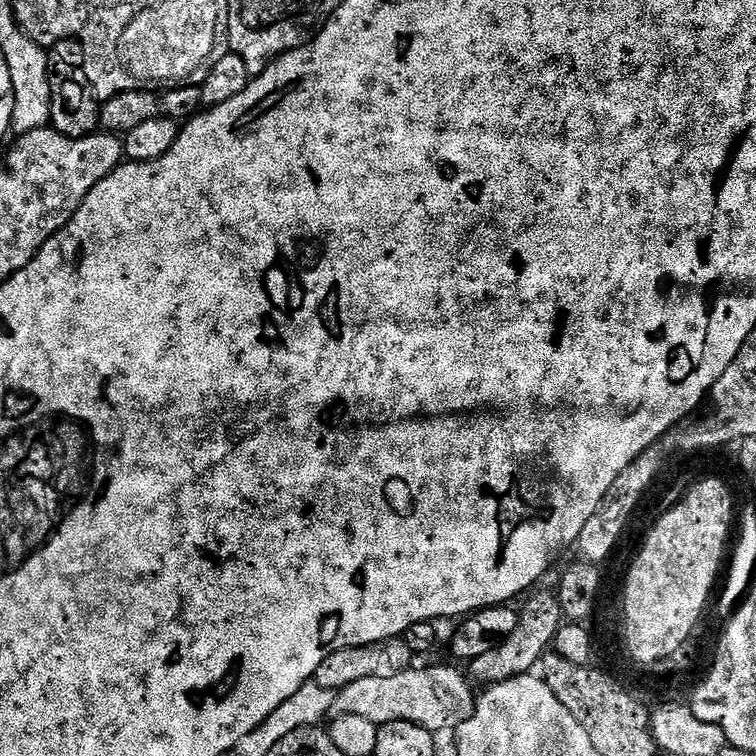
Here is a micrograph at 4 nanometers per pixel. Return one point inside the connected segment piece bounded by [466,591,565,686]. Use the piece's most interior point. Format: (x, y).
(540, 619)

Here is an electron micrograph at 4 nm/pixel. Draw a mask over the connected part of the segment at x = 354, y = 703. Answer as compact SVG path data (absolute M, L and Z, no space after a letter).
M413 666L402 674L394 674L394 678L362 678L362 682L354 682L354 686L336 693L332 712L336 716L370 718L377 726L401 720L414 722L434 734L441 734L447 728L455 730L470 719L478 699L477 693L472 693L469 677L461 669L460 672L456 668Z

